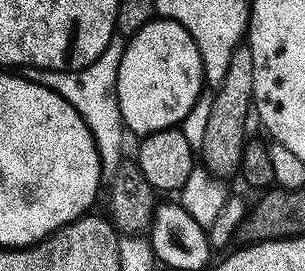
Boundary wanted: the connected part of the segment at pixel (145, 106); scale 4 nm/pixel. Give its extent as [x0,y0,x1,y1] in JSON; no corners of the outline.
[117,17,205,136]

